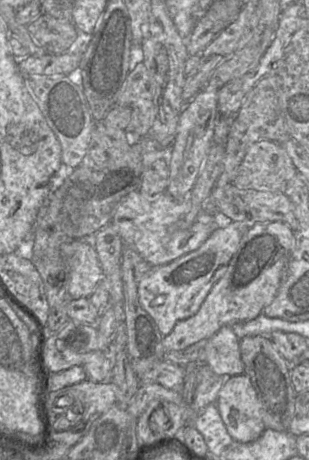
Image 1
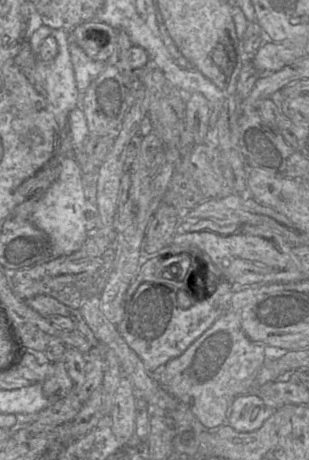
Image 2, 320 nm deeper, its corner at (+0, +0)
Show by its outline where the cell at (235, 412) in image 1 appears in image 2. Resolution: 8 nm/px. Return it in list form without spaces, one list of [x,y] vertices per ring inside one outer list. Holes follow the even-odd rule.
[[[248,393],[234,399],[227,423],[238,432],[253,432],[262,427],[269,414],[262,399]]]

